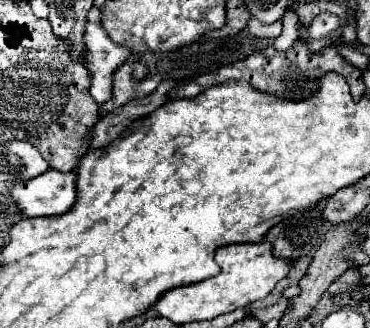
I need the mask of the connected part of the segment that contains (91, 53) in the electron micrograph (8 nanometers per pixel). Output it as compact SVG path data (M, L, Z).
M87 22L85 32L87 68L91 70L91 96L97 104L111 98L111 74L129 58L129 48L109 40L109 34L101 26Z

